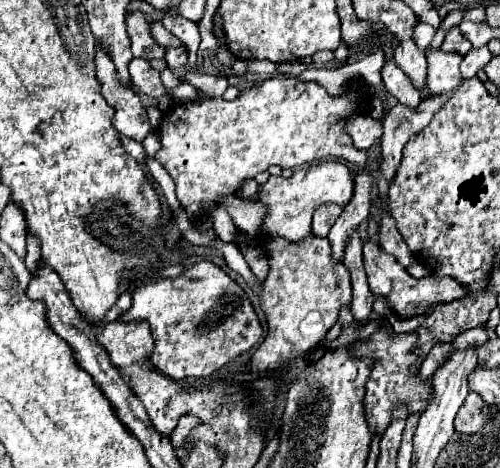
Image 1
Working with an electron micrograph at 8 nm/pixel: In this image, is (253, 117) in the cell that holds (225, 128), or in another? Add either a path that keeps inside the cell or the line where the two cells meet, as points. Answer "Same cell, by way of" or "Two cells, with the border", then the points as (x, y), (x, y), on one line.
Same cell, by way of (229, 129)

